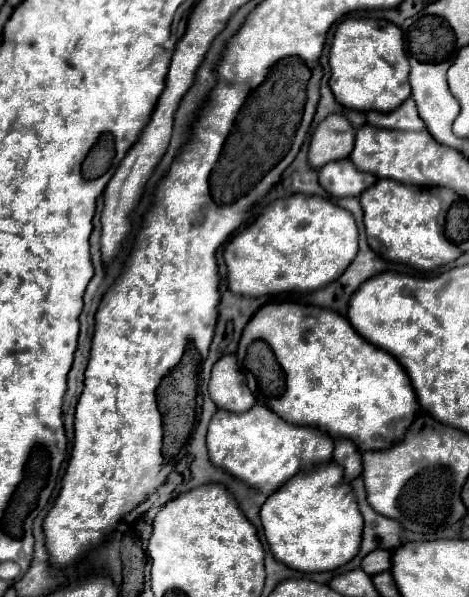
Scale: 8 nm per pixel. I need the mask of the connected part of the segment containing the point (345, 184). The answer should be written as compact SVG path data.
M339 159L319 169L319 183L335 197L355 197L375 183L375 175L359 171L351 159Z

